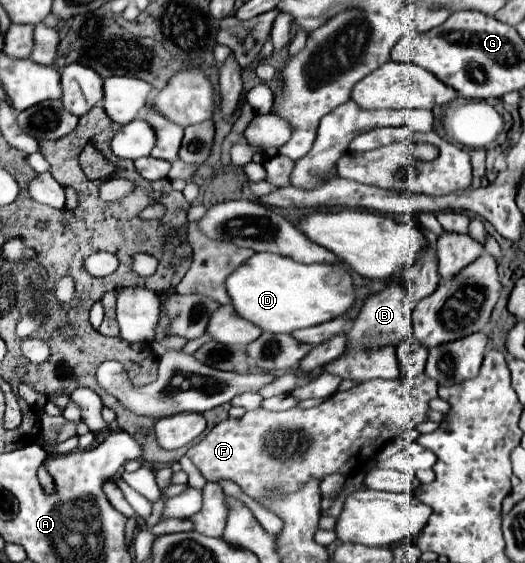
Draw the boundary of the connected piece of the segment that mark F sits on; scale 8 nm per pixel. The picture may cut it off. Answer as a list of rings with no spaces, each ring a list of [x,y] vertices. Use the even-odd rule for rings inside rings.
[[[425,372],[415,378],[367,380],[351,390],[333,394],[309,410],[291,408],[285,412],[269,412],[257,408],[243,418],[227,418],[211,428],[199,444],[193,444],[187,456],[205,480],[217,482],[229,478],[251,498],[261,498],[273,488],[279,492],[295,492],[311,478],[323,480],[333,472],[345,476],[355,474],[355,454],[357,468],[363,468],[387,442],[423,422],[429,410],[427,402],[435,396],[437,382],[427,378]]]

